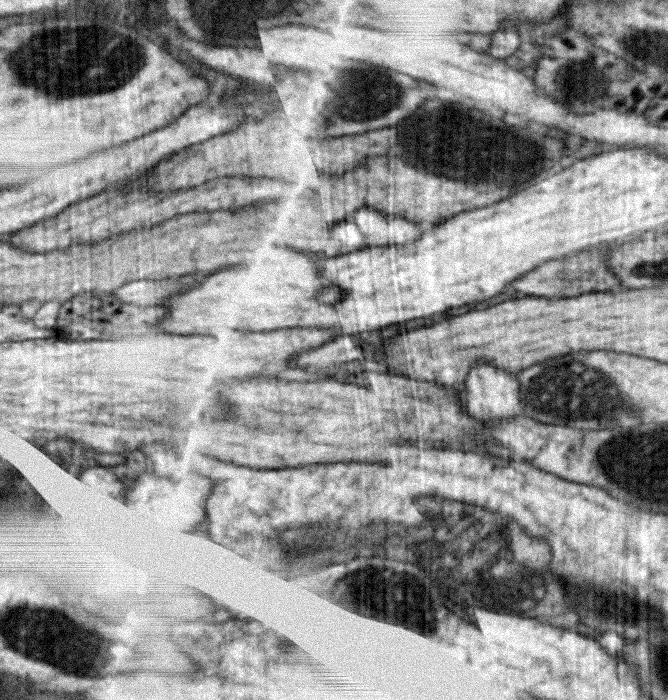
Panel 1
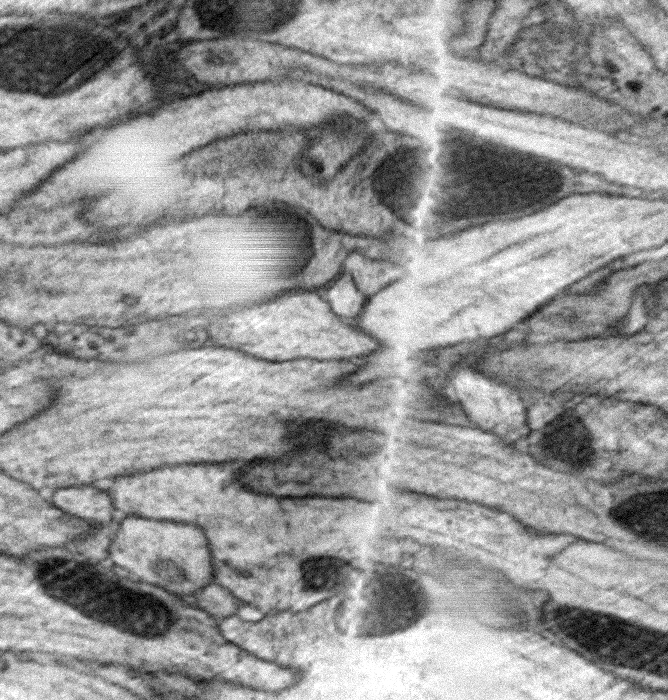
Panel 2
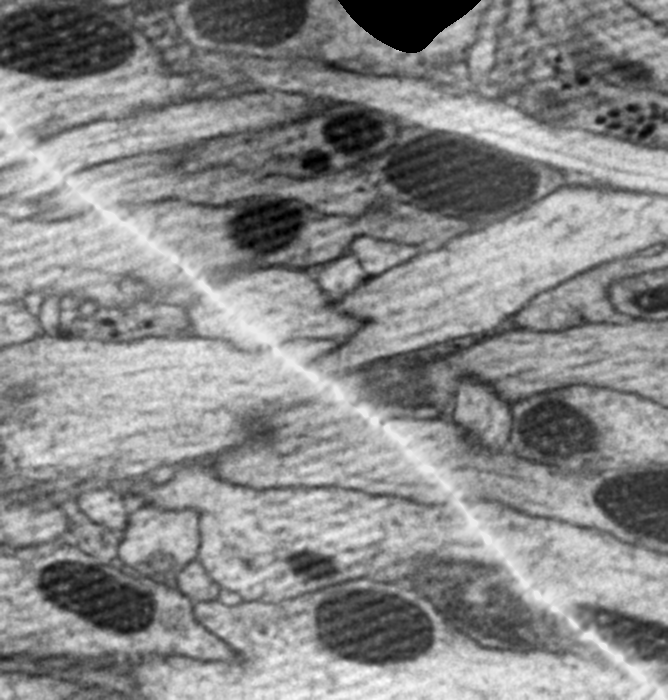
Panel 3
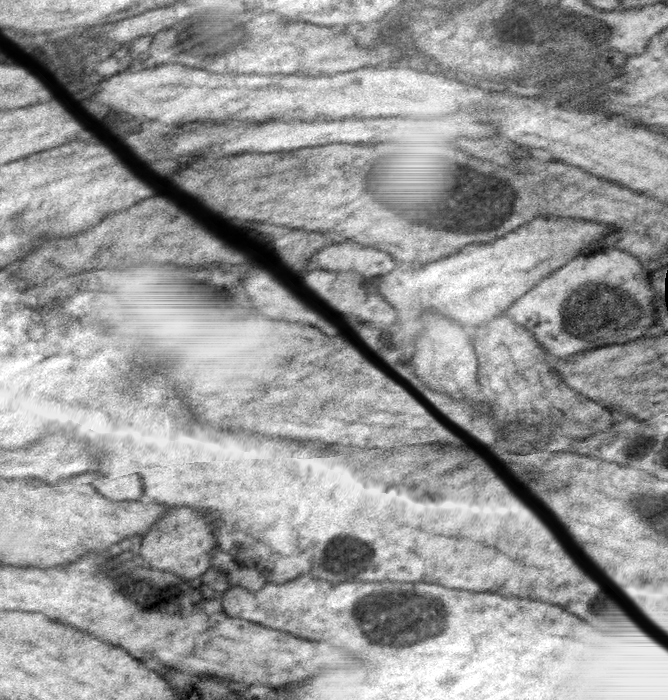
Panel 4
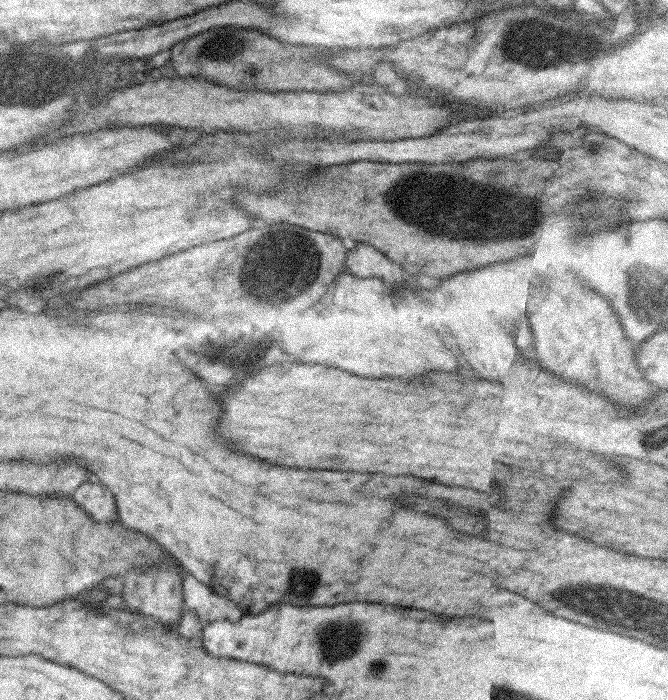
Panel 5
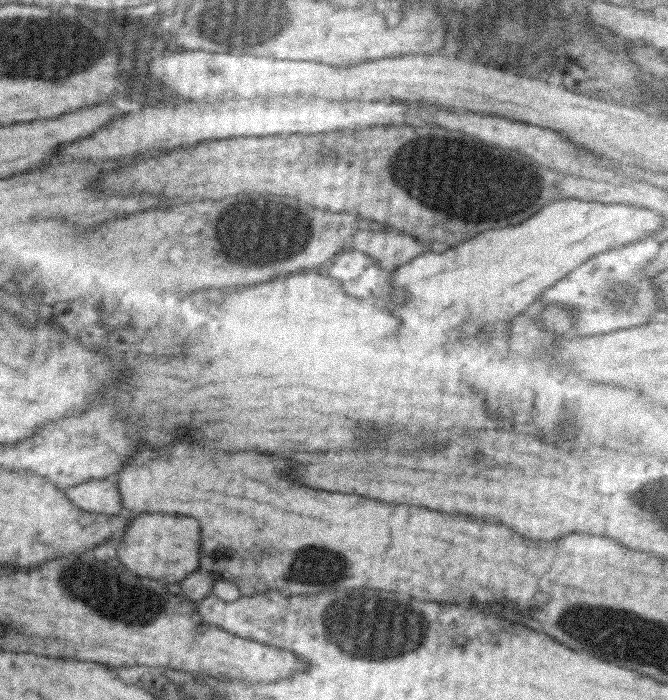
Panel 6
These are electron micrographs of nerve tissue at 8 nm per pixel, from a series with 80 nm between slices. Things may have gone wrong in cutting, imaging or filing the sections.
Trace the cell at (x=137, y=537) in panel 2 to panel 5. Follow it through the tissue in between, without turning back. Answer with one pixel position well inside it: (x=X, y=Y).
(x=162, y=595)

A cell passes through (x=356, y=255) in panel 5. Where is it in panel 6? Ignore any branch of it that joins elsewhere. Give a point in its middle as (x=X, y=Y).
(x=391, y=249)

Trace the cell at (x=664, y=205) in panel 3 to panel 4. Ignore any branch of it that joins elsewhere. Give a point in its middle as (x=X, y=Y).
(x=479, y=283)

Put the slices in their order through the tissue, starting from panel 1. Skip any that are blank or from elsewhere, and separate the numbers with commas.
1, 3, 2, 6, 4, 5

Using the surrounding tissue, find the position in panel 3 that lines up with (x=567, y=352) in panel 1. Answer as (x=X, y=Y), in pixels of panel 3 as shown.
(x=557, y=392)

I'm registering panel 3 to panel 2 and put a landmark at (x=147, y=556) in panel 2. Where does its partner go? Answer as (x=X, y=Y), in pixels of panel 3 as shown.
(x=146, y=551)

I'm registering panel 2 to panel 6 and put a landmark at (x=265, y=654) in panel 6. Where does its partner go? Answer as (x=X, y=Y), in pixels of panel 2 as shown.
(x=287, y=670)

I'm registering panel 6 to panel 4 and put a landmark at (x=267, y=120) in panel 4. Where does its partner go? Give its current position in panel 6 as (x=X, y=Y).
(x=296, y=104)

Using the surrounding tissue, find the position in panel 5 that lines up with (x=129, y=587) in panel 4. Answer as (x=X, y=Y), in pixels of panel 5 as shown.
(x=114, y=626)

